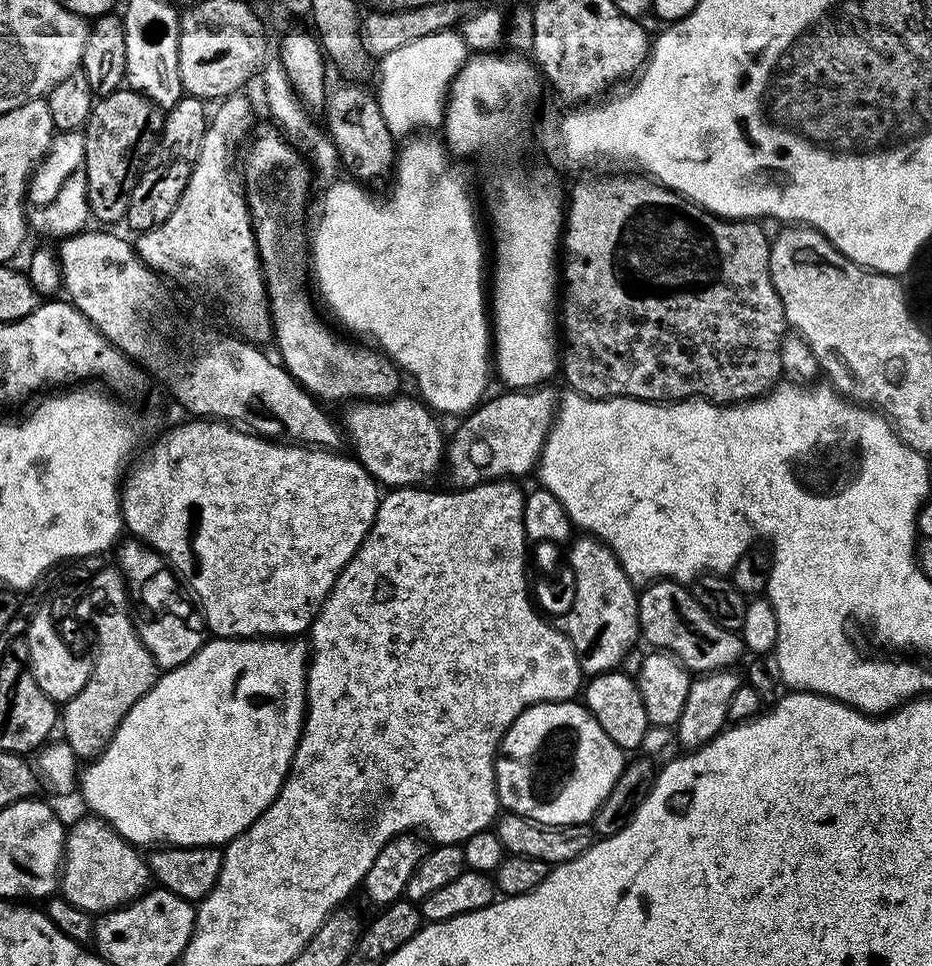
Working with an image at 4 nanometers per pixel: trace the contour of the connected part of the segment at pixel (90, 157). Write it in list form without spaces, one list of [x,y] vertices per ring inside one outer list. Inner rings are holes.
[[[131,90],[112,92],[93,103],[92,113],[82,131],[85,136],[85,178],[88,191],[88,211],[104,226],[114,226],[125,219],[136,181],[156,147],[160,128],[164,124],[161,109],[147,98]]]

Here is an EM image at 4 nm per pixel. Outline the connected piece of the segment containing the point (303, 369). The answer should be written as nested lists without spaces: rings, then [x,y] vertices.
[[[323,319],[318,322],[270,322],[270,332],[276,335],[279,363],[317,401],[386,400],[397,395],[396,365],[371,347],[347,344],[343,340],[345,337],[335,336]]]

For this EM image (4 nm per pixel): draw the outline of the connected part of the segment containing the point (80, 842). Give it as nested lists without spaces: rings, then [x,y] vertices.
[[[91,814],[67,829],[64,838],[64,867],[60,888],[64,899],[93,914],[113,912],[137,900],[150,888],[148,861],[137,845],[123,840],[106,823]]]

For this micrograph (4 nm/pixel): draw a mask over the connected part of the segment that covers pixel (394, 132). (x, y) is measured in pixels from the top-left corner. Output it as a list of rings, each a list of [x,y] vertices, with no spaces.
[[[448,29],[418,38],[380,58],[376,97],[393,139],[402,140],[406,135],[409,137],[416,131],[430,130],[443,123],[449,87],[469,57],[470,49],[463,36],[459,31]]]

